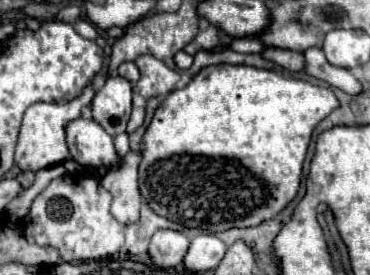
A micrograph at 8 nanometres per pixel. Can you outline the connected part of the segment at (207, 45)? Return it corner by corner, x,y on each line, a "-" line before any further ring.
209,23
203,31
199,31
199,35
195,37
195,41
185,47
185,51
187,51
189,55
193,55
193,53
199,51
199,49
213,49
213,47
217,47
217,45
221,43
221,41
219,41
219,35
221,35
219,27
215,27
213,23

